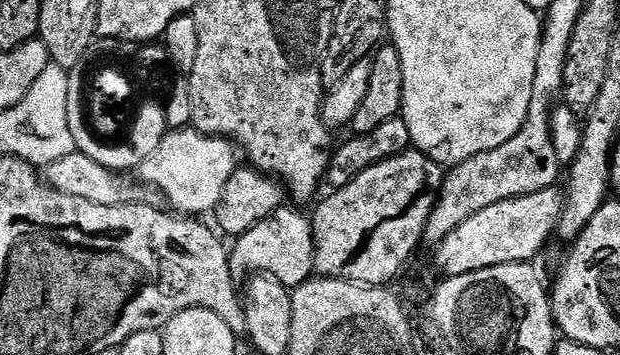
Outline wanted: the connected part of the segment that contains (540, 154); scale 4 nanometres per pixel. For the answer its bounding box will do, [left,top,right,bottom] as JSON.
[423,49,566,244]

